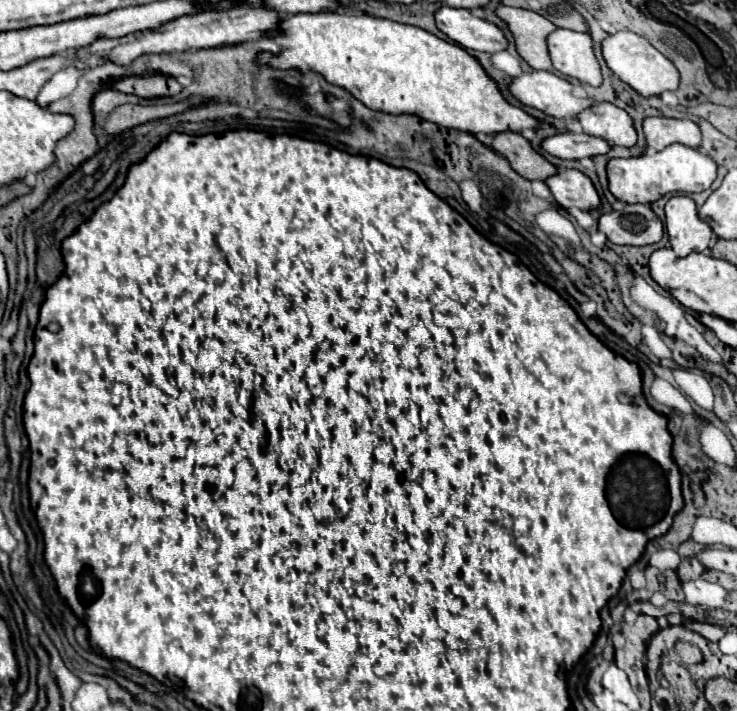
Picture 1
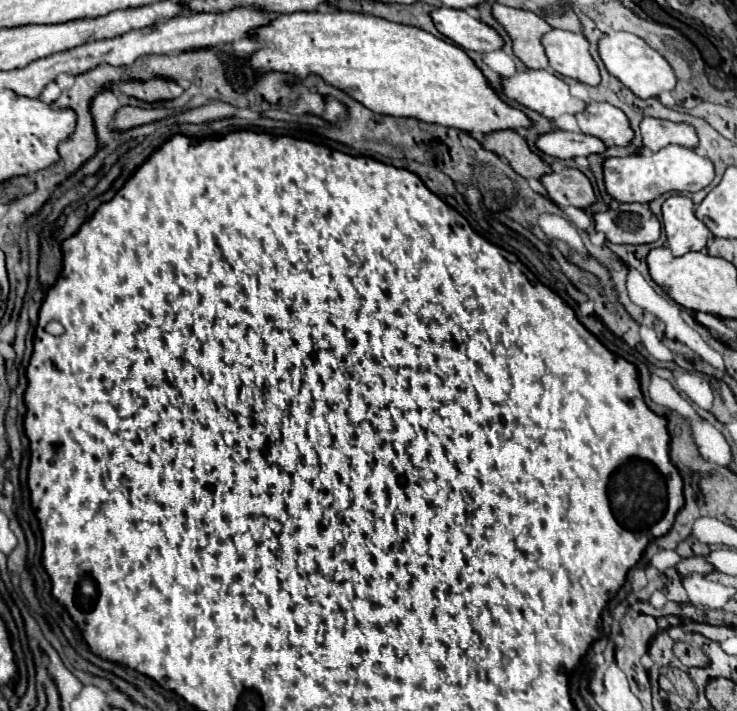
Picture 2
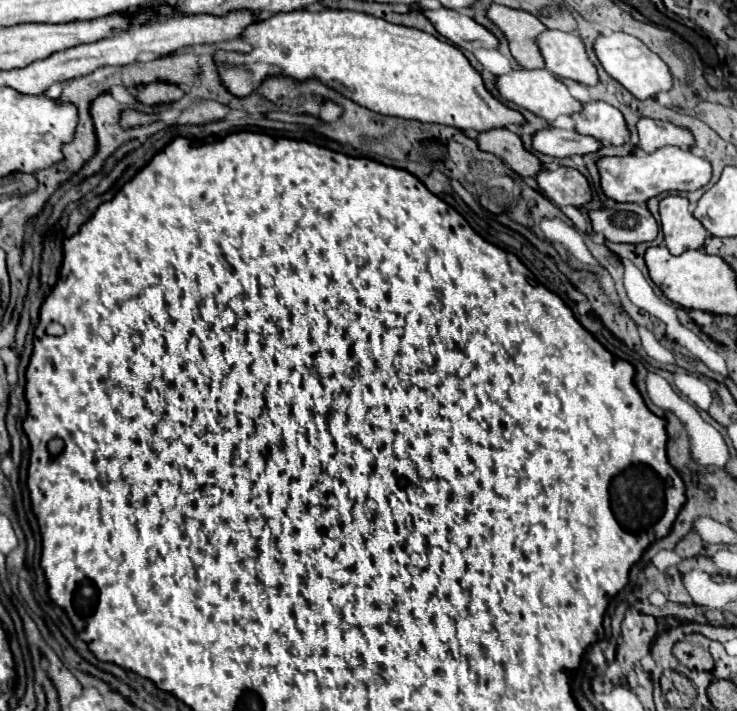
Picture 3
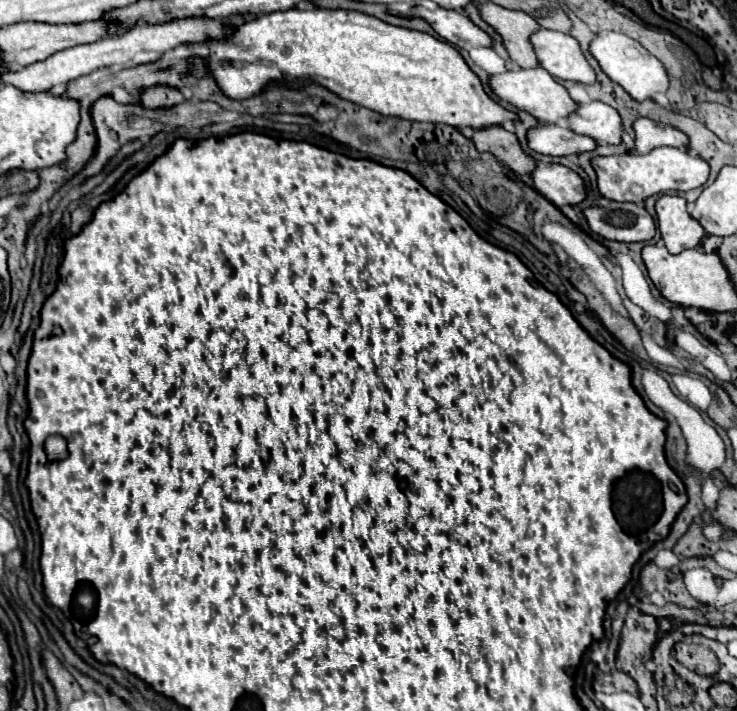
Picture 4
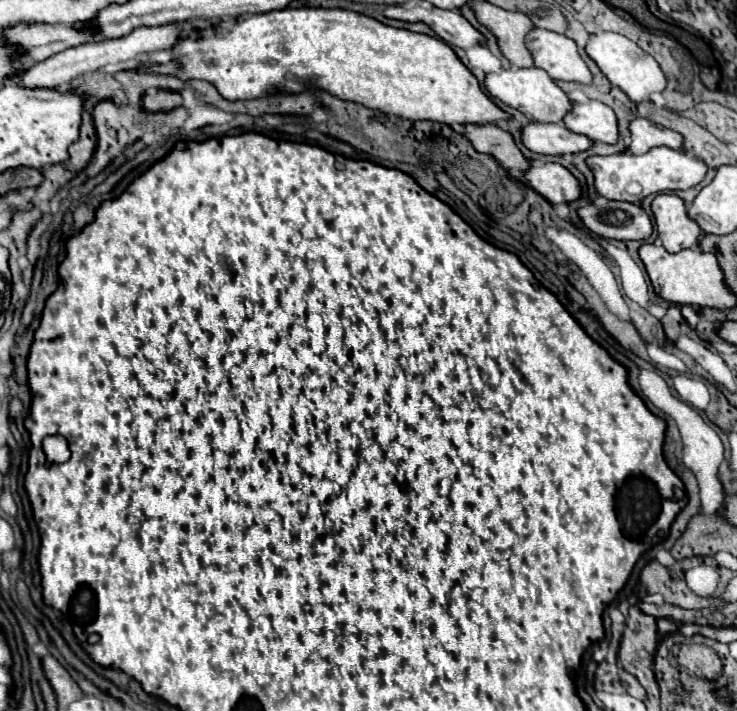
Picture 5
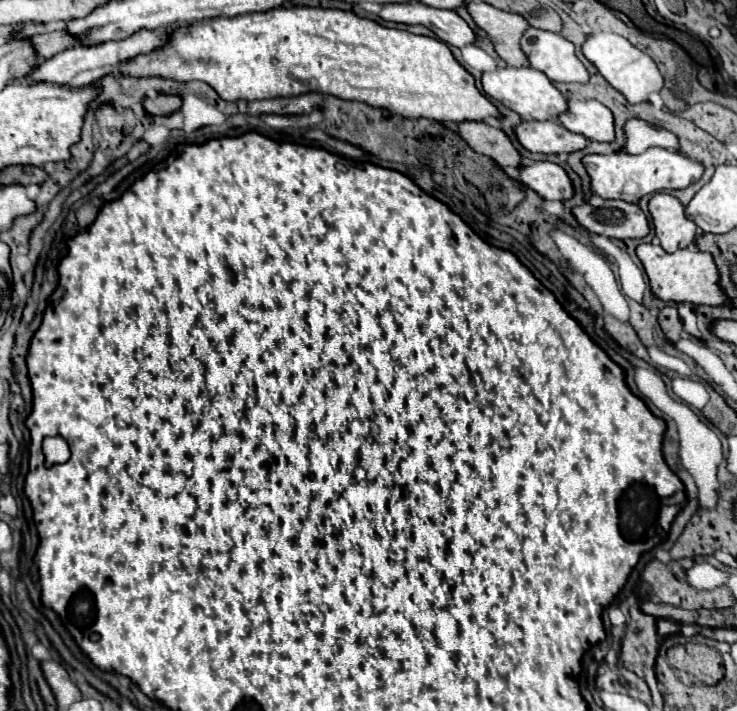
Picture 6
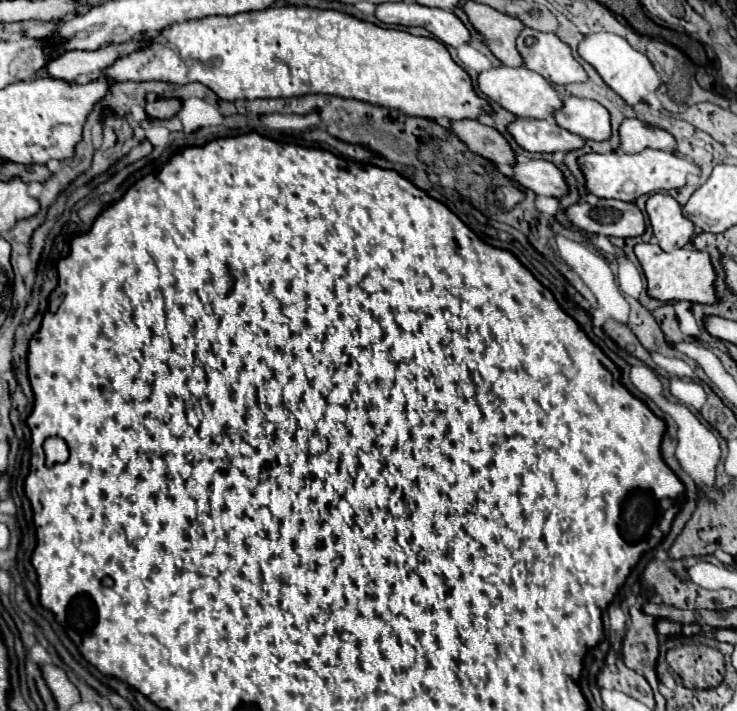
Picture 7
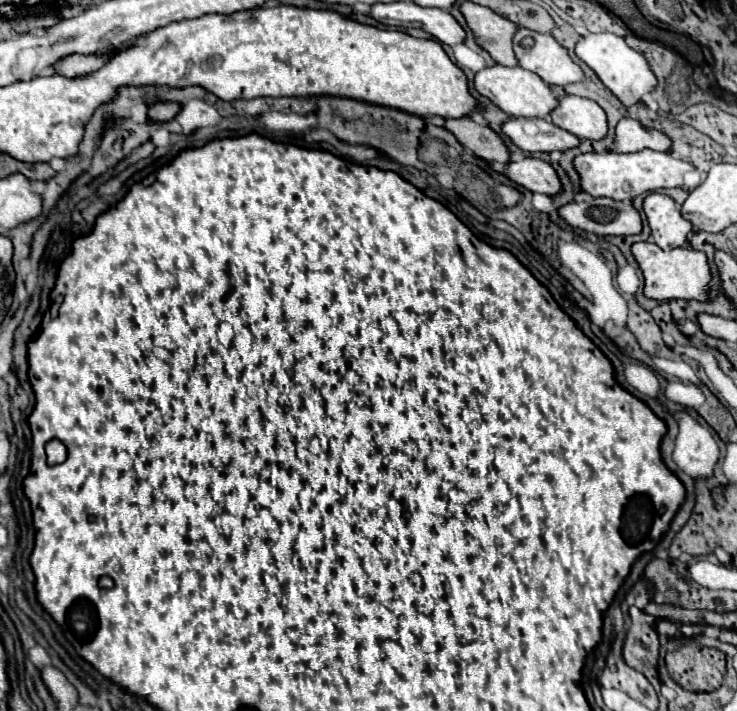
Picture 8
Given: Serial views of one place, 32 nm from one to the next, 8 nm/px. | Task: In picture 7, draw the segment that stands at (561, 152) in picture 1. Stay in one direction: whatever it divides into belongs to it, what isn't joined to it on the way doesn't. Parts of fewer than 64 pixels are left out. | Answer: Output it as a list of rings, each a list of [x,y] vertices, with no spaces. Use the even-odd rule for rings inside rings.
[[[518,118],[508,124],[506,130],[516,144],[528,152],[570,152],[584,144],[580,136],[560,128],[554,120]]]

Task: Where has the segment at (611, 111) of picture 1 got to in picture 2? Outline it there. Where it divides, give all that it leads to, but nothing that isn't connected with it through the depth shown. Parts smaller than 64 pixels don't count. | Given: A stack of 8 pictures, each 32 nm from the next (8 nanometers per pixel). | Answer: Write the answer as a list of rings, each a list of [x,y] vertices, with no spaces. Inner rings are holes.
[[[590,102],[576,120],[582,134],[596,136],[608,146],[626,146],[634,136],[624,112],[608,102]]]

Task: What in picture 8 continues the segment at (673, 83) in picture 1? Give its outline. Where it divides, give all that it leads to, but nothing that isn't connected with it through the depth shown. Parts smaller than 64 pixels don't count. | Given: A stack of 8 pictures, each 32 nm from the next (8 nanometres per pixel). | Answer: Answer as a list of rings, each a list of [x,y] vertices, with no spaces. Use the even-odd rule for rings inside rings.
[[[586,34],[578,40],[576,48],[574,48],[576,56],[586,62],[596,76],[602,80],[602,84],[624,104],[624,106],[632,106],[638,104],[642,100],[644,94],[652,92],[656,86],[656,76],[652,74],[646,58],[642,54],[638,54],[636,50],[632,50],[620,36],[616,34]]]

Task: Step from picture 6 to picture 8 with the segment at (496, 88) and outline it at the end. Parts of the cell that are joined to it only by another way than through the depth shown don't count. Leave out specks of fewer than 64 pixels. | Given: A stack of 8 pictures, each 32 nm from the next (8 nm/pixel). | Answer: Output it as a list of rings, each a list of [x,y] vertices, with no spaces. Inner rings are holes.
[[[488,66],[476,72],[474,76],[474,90],[480,96],[486,96],[492,104],[496,104],[504,114],[516,118],[546,118],[552,108],[556,108],[556,96],[550,92],[548,84],[540,80],[534,72],[528,72],[524,68],[506,68],[506,66]]]

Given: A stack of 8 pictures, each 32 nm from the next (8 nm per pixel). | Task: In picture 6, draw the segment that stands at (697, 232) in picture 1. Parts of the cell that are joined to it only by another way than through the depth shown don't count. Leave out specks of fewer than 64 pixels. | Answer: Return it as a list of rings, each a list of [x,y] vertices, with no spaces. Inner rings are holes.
[[[654,194],[648,202],[652,226],[666,252],[688,248],[696,240],[696,224],[686,218],[684,206],[670,194]]]

